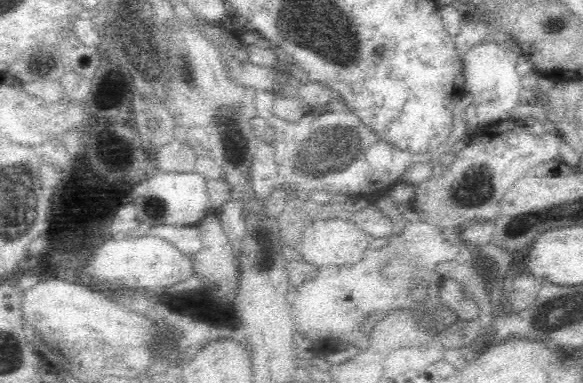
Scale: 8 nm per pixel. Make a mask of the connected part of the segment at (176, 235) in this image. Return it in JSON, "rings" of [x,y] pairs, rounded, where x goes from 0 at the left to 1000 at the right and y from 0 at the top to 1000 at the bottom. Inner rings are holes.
{"rings":[[[292,587],[259,590],[254,614],[292,629],[316,666],[340,666],[346,650],[345,593],[292,593]]]}

